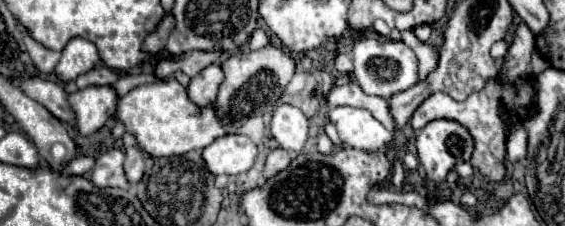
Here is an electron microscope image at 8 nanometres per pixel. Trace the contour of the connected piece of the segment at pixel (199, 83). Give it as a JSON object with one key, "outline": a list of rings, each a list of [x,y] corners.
{"outline":[[[209,65],[207,69],[199,71],[195,77],[191,77],[191,83],[187,87],[189,99],[201,109],[207,107],[217,97],[217,87],[221,85],[221,79],[223,75],[219,65]]]}

